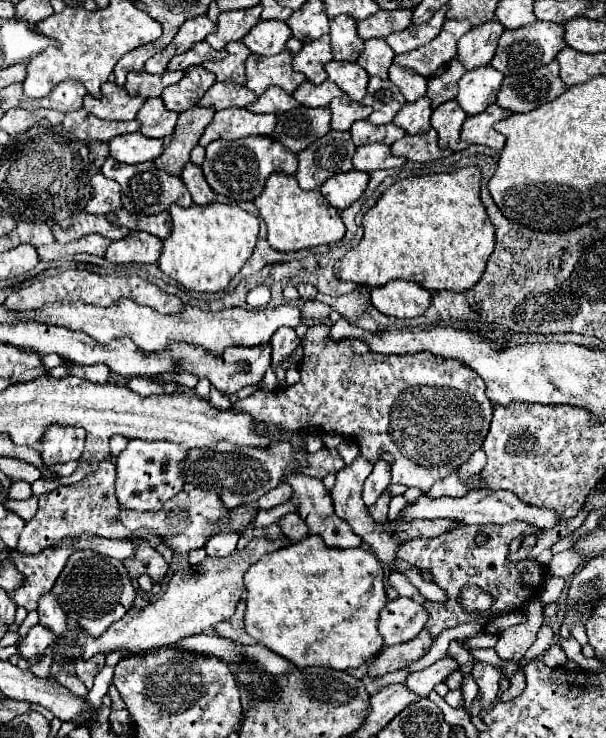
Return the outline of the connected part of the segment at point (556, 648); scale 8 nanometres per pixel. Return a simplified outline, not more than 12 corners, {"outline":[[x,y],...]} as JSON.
{"outline":[[561,645],[543,653],[543,663],[551,669],[567,663]]}

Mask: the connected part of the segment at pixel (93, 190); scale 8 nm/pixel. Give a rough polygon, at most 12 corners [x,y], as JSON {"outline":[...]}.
{"outline":[[95,173],[85,187],[85,211],[107,215],[121,207],[119,183]]}

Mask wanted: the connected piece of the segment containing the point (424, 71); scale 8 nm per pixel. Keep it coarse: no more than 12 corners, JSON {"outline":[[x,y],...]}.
{"outline":[[445,21],[427,45],[395,55],[393,63],[423,77],[457,55],[467,21]]}

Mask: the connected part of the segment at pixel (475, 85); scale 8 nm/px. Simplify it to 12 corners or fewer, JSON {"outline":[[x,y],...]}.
{"outline":[[491,65],[459,79],[457,103],[467,115],[495,103],[503,75]]}

